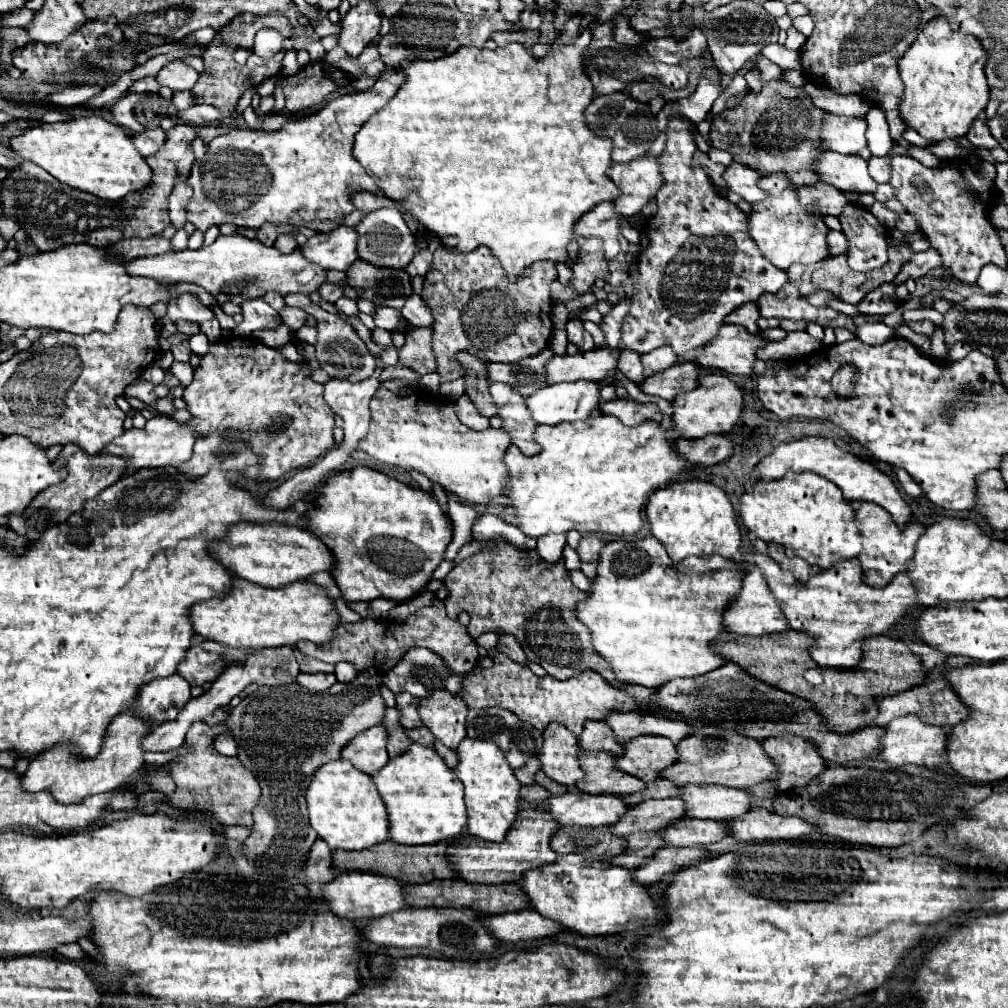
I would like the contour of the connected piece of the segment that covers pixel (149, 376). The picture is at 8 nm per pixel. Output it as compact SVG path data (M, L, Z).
M151 364L149 368L145 368L143 370L143 374L141 374L145 380L149 380L151 384L155 384L155 386L159 386L163 380L165 380L165 370L163 368L159 368L157 364Z

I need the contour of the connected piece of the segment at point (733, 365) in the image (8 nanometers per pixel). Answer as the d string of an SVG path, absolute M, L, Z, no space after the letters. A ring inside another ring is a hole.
M725 324L719 330L717 338L705 346L703 354L695 358L695 362L703 368L719 368L727 374L751 376L757 352L767 342L769 340L761 334L751 334L745 332L745 328Z

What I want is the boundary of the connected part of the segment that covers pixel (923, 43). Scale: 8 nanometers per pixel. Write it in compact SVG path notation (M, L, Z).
M939 16L937 20L929 20L927 26L919 32L917 40L911 44L911 48L903 54L899 60L899 72L901 80L905 84L905 92L899 104L899 112L903 120L917 130L921 136L929 140L947 140L965 136L971 128L973 120L985 110L989 102L989 86L985 80L985 64L987 64L987 50L975 36L961 36L959 32L953 32L949 22Z

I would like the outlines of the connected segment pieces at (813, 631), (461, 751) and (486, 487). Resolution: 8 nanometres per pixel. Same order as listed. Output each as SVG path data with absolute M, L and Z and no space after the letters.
M747 554L741 562L745 572L751 572L755 566L763 572L769 588L777 596L789 626L815 638L811 656L819 666L855 668L861 662L861 644L865 638L875 634L889 634L893 626L897 626L909 612L919 606L917 590L913 588L907 572L897 574L885 588L873 588L865 584L865 572L861 572L859 560L857 564L849 560L837 568L813 574L809 576L807 584L797 582L789 570L781 570L779 564L769 556Z
M465 738L459 744L457 754L459 754L461 762L455 768L455 774L465 786L469 834L483 838L483 840L489 840L489 842L503 842L509 828L513 826L513 822L517 818L517 812L519 812L517 802L519 802L521 784L515 778L513 768L509 768L505 754L491 740Z
M415 390L409 394L385 394L371 398L371 426L359 448L369 456L395 464L405 470L417 470L429 480L439 482L447 492L453 492L461 500L487 504L505 494L509 484L509 472L503 456L511 446L509 434L501 428L471 430L457 418L457 404L435 398L415 398Z

